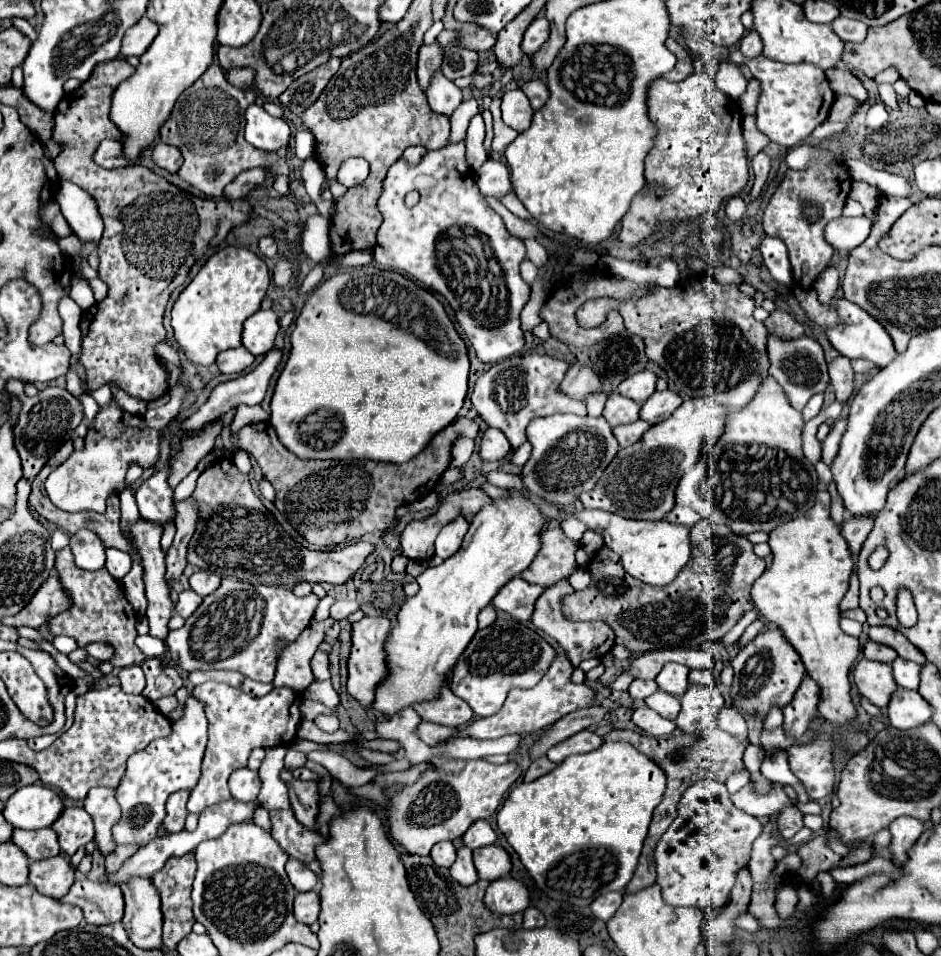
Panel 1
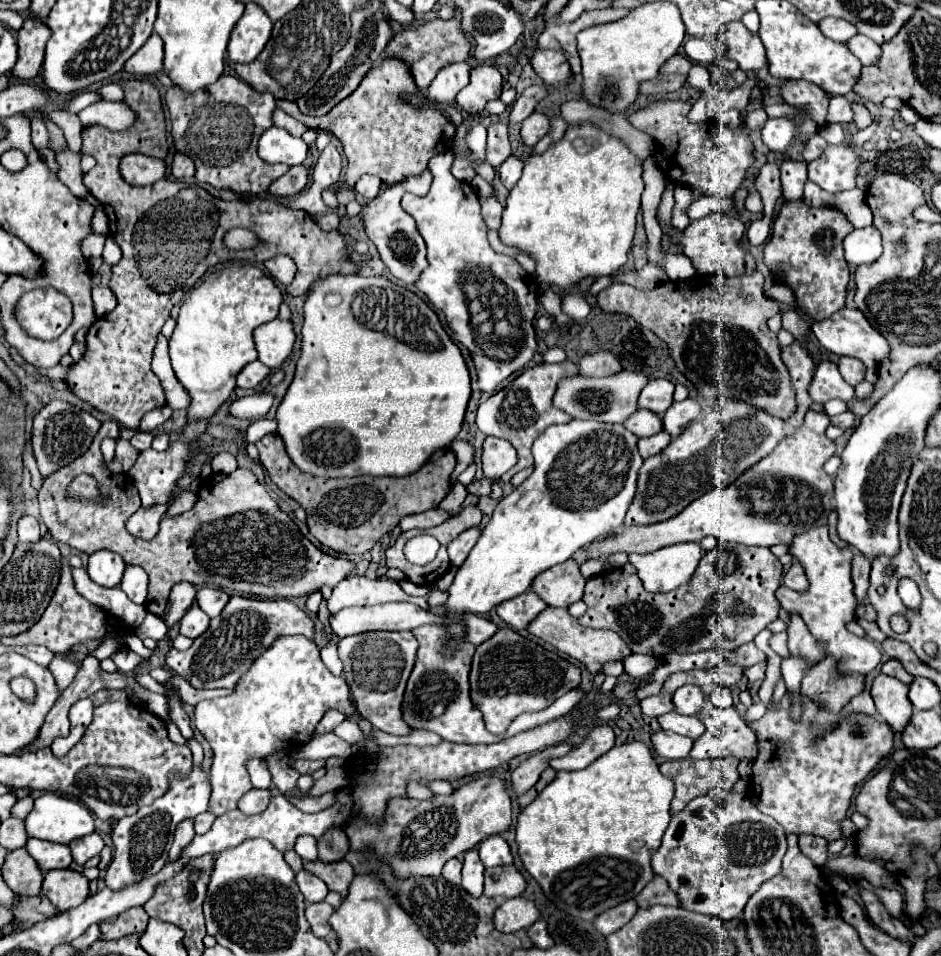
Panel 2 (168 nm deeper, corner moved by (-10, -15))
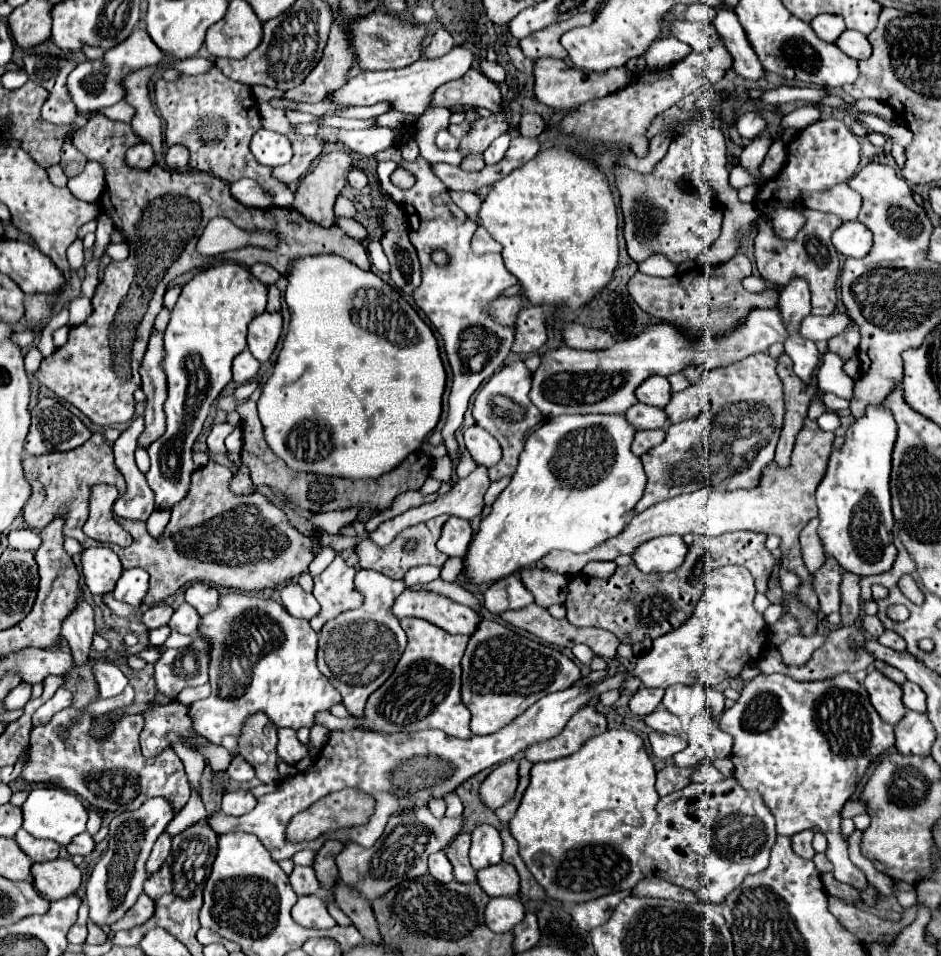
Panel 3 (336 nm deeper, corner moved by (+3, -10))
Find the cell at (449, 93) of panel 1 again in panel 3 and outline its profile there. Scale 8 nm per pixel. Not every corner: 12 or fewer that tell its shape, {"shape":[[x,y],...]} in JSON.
{"shape":[[438,29],[424,59],[438,59],[452,49],[450,33]]}

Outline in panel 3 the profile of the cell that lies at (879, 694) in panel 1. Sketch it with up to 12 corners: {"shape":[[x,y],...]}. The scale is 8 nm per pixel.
{"shape":[[880,671],[864,687],[882,721],[896,725],[906,713],[900,685]]}

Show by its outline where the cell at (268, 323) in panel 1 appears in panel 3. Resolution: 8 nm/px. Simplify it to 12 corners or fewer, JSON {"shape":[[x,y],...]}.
{"shape":[[262,313],[248,325],[248,349],[268,361],[282,335],[282,315]]}

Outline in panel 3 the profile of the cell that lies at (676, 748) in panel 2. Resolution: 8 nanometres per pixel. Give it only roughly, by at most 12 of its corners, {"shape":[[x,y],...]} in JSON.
{"shape":[[652,731],[652,753],[668,759],[686,747],[682,737]]}

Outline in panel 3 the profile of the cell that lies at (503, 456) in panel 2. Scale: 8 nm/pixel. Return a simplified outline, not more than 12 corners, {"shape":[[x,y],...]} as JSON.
{"shape":[[478,425],[464,431],[476,465],[490,469],[502,459],[500,443]]}

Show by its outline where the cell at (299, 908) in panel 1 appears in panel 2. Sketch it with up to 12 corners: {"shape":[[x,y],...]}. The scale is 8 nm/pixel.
{"shape":[[327,902],[305,908],[307,922],[315,936],[331,934],[329,916],[333,906]]}

